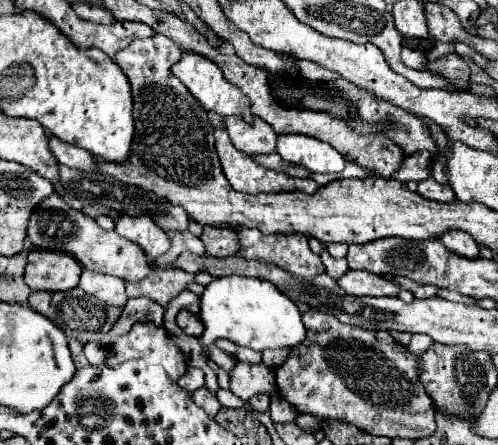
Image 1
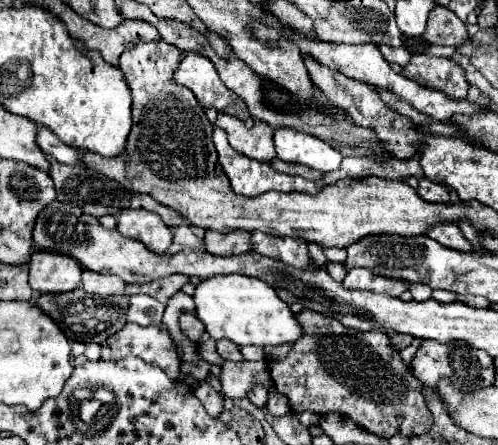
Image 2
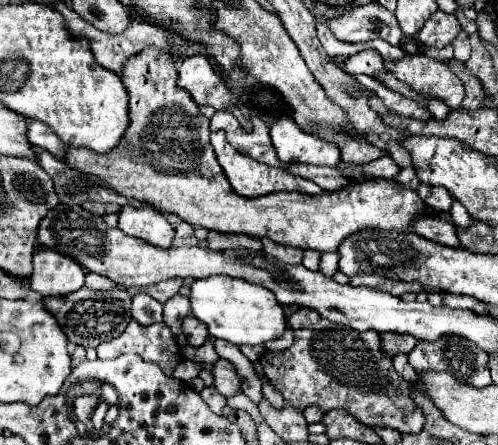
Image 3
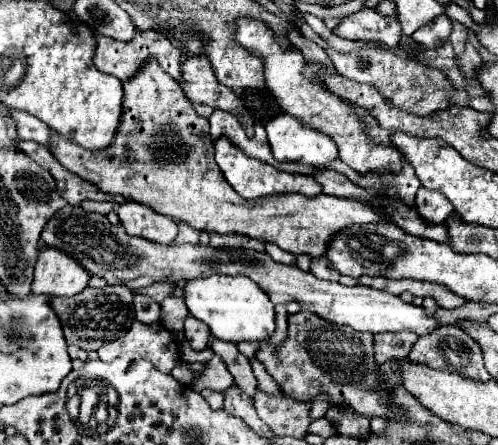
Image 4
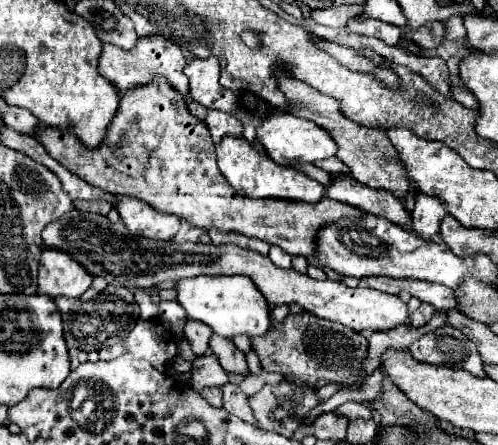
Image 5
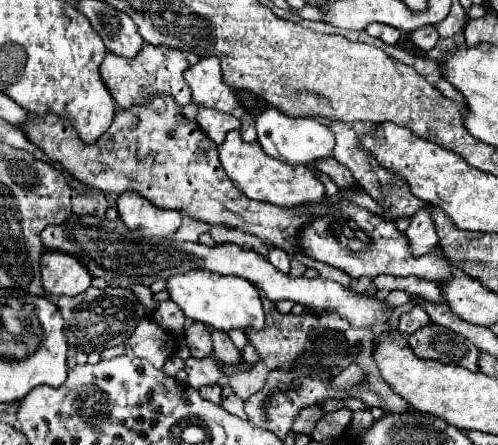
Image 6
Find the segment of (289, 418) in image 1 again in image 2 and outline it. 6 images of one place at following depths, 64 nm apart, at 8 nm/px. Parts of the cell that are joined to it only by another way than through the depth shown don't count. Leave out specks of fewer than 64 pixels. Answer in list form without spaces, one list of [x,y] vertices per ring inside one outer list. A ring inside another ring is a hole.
[[[268,390],[268,404],[266,404],[266,408],[268,408],[268,412],[272,416],[284,416],[284,414],[290,414],[292,412],[290,406],[288,406],[286,396],[278,394],[276,390]]]

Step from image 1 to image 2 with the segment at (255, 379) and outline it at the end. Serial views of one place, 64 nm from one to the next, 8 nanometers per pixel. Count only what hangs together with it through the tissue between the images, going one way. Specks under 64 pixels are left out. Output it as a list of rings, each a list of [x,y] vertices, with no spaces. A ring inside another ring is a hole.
[[[226,360],[222,364],[222,392],[224,396],[230,396],[234,400],[246,398],[248,392],[256,386],[270,388],[272,378],[268,372],[268,364],[264,360],[260,362],[230,362]]]

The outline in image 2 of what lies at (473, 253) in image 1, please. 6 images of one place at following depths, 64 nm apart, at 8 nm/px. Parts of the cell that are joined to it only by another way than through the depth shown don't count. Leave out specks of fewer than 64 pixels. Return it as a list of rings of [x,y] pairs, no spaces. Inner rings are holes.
[[[452,224],[452,226],[440,226],[440,228],[432,228],[432,232],[428,232],[430,238],[434,238],[436,242],[444,244],[446,248],[458,250],[458,252],[472,252],[472,244],[466,240],[466,236],[462,234],[460,226]]]

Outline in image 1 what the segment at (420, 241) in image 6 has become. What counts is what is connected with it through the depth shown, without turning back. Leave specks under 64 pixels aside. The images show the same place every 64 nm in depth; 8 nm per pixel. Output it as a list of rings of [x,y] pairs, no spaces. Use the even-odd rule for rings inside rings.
[[[432,176],[418,182],[418,194],[428,198],[428,200],[436,200],[436,202],[452,202],[452,200],[456,200],[452,188],[444,186],[444,184],[438,184]]]

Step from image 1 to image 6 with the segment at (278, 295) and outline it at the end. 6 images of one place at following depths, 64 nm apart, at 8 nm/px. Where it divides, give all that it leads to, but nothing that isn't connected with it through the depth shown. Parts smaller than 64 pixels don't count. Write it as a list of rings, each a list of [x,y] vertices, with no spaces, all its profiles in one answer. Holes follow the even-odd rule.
[[[188,272],[184,276],[168,278],[168,292],[170,292],[170,300],[176,302],[190,320],[204,322],[214,330],[230,332],[230,330],[246,330],[246,328],[254,328],[254,330],[264,328],[260,292],[252,282],[240,276],[220,276],[214,272]]]

